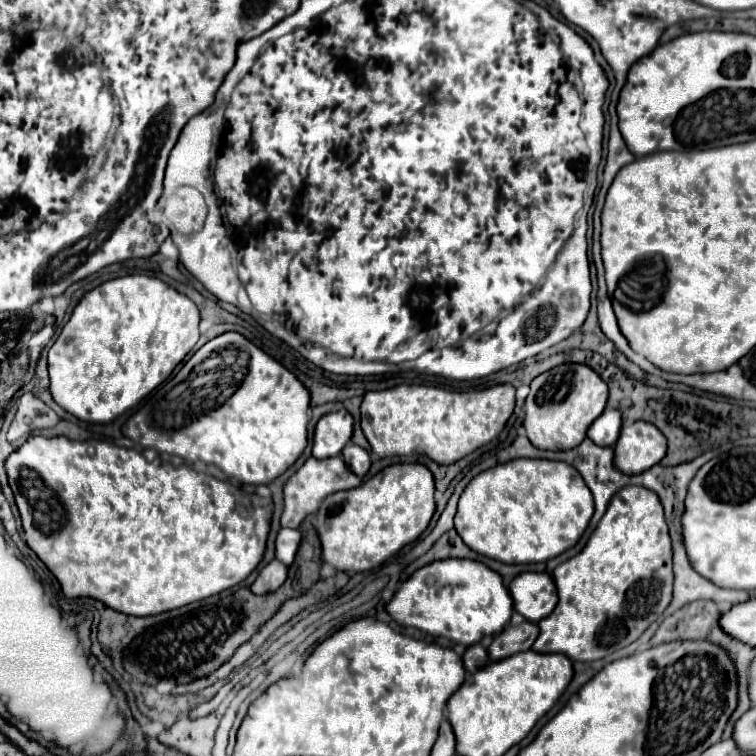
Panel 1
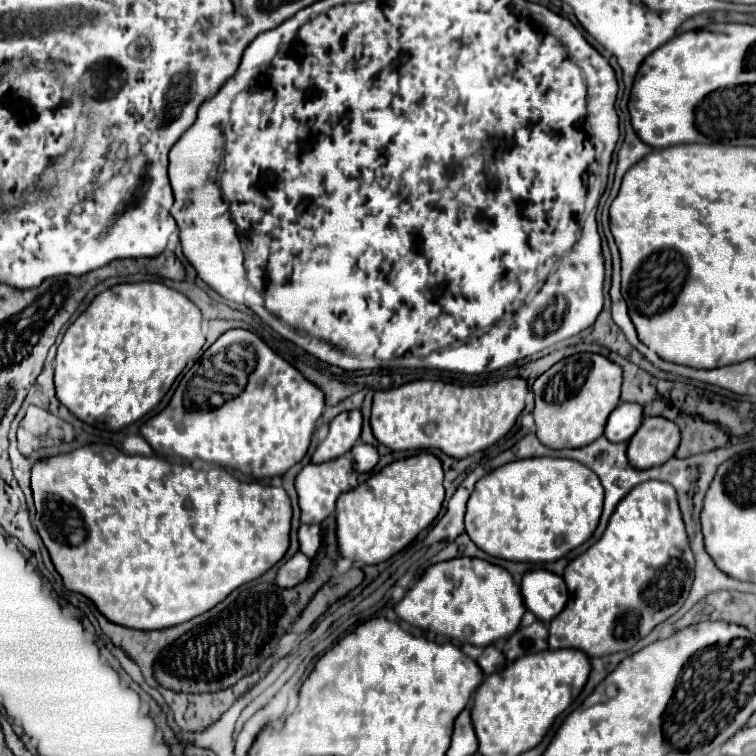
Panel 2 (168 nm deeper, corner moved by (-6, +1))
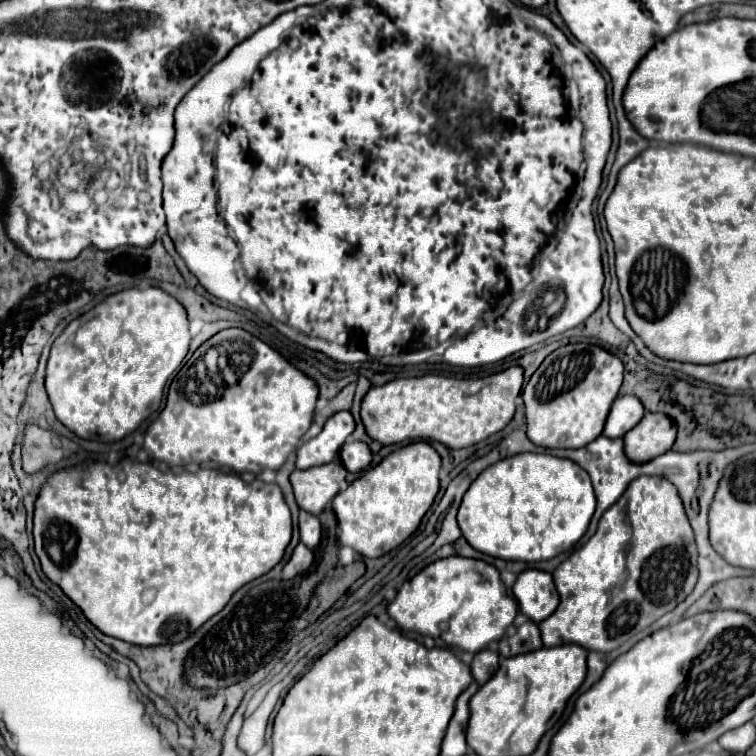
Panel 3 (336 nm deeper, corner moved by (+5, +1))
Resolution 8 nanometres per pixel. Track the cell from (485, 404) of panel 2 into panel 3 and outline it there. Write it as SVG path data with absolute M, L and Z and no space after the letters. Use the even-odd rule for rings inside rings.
M514 366L478 380L454 380L444 376L398 378L370 388L362 400L362 424L366 434L384 446L416 440L436 440L450 450L460 450L500 432L514 416L514 398L522 388L524 370Z

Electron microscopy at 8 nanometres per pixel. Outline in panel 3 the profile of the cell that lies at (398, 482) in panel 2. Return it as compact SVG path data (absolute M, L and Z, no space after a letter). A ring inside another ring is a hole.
M426 442L408 444L386 456L332 500L338 520L338 544L354 548L364 558L380 558L400 547L415 533L426 510L432 506L440 488L438 472L440 456Z

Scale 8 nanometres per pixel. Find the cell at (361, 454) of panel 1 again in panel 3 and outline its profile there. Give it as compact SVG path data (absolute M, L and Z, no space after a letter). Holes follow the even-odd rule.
M346 442L340 450L340 458L348 472L360 472L368 468L372 460L372 452L364 442Z

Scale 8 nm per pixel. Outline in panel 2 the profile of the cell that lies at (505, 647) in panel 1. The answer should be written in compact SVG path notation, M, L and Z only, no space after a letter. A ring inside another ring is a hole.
M533 622L531 626L525 626L525 628L519 628L505 644L503 652L507 656L507 662L515 662L519 656L525 656L525 654L533 654L533 652L541 652L541 650L547 650L549 644L547 644L547 628L543 622Z

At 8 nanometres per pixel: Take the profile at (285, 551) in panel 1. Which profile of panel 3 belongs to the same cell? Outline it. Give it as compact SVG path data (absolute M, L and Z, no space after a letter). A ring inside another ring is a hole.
M300 510L298 528L300 528L300 542L308 548L316 548L316 544L320 542L320 522L318 522L318 518Z

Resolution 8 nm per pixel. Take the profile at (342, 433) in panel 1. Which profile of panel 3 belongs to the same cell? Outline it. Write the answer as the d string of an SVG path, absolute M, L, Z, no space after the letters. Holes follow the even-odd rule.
M338 412L330 416L322 428L322 432L298 448L296 468L306 470L310 466L320 466L324 462L332 462L344 440L354 432L354 418L350 412Z

